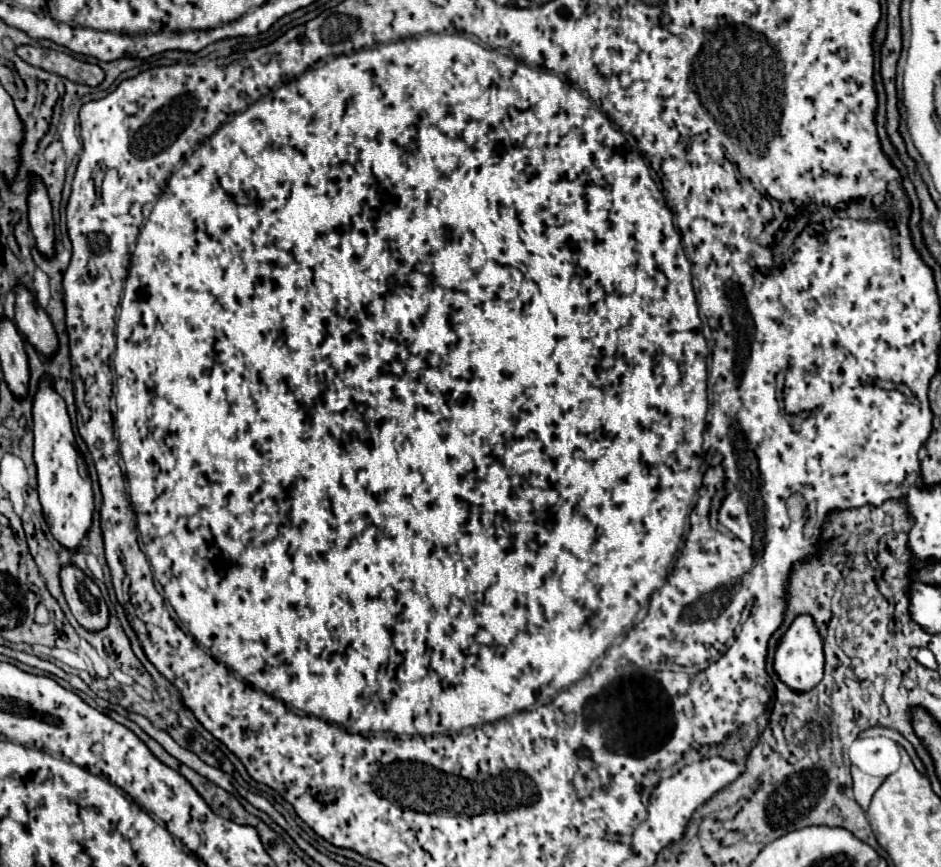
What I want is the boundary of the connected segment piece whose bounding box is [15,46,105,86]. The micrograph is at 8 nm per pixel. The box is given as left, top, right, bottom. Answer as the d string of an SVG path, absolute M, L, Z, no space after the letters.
M19 46L15 52L27 64L43 68L43 70L53 72L53 74L59 74L59 76L69 78L69 80L79 82L79 84L97 86L105 78L103 70L99 66L83 62L83 60L77 60L77 58L73 58L69 54L63 54L63 52L37 48L37 46Z

